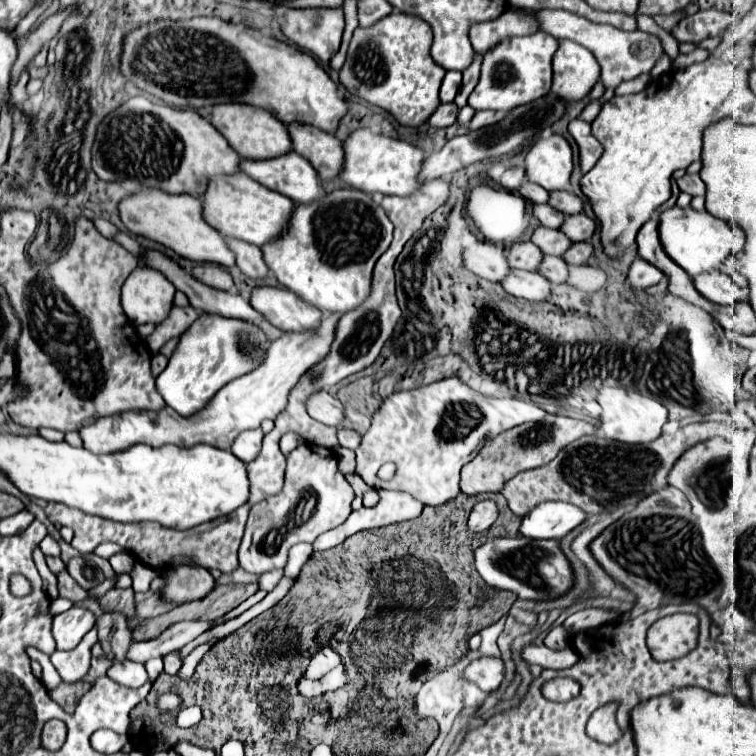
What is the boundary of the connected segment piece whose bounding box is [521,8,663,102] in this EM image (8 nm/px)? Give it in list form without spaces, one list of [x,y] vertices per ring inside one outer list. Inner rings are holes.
[[[521,10],[527,14],[533,14],[539,30],[551,34],[557,40],[573,40],[585,48],[591,48],[591,52],[595,54],[599,66],[601,66],[601,84],[605,86],[605,94],[601,98],[601,102],[607,102],[613,98],[613,90],[625,82],[625,80],[633,80],[643,72],[649,72],[653,68],[653,64],[657,62],[659,54],[663,52],[661,42],[657,36],[651,36],[647,32],[635,30],[635,32],[623,32],[617,28],[611,28],[609,24],[595,24],[589,22],[587,18],[581,18],[573,12],[567,10]]]

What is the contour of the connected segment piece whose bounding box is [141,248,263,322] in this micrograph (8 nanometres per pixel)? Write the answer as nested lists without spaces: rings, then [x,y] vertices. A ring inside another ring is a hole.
[[[143,248],[143,252],[141,252],[141,258],[143,258],[143,262],[149,266],[149,268],[153,268],[153,270],[159,270],[161,274],[165,274],[165,278],[167,280],[171,280],[171,284],[175,284],[175,288],[177,290],[181,290],[187,298],[189,298],[189,302],[191,302],[191,306],[195,308],[195,310],[201,310],[201,312],[209,312],[209,314],[219,314],[219,316],[227,316],[227,318],[239,318],[239,320],[249,320],[249,322],[255,322],[255,320],[263,320],[263,316],[259,316],[253,308],[251,308],[251,304],[245,300],[245,298],[241,298],[239,294],[235,294],[235,292],[225,292],[225,290],[217,290],[217,288],[211,288],[211,286],[207,286],[207,284],[203,284],[203,282],[199,282],[199,280],[195,280],[189,272],[185,272],[179,264],[175,264],[169,256],[165,256],[163,252],[159,252],[159,250],[147,250],[147,248]]]

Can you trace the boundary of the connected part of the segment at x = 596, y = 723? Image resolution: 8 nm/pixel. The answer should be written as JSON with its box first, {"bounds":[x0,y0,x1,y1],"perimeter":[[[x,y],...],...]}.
{"bounds":[587,704,621,744],"perimeter":[[[605,704],[591,716],[587,734],[603,744],[613,744],[621,736],[621,730],[615,724],[615,704]]]}

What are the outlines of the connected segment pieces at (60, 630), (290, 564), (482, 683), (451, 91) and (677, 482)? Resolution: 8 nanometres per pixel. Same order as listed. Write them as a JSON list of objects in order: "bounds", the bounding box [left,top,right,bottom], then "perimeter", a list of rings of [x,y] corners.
[{"bounds":[53,606,95,650],"perimeter":[[[73,606],[71,610],[57,614],[53,618],[53,638],[57,642],[57,650],[75,648],[93,626],[95,626],[95,616],[85,608]]]},{"bounds":[285,544,311,578],"perimeter":[[[297,544],[295,548],[291,548],[289,560],[287,560],[287,566],[285,566],[285,576],[297,578],[299,570],[309,560],[309,556],[311,556],[311,546],[309,544]]]},{"bounds":[465,658,503,692],"perimeter":[[[479,658],[467,668],[465,676],[473,680],[483,692],[493,692],[503,680],[503,660],[501,658]]]},{"bounds":[441,72,461,102],"perimeter":[[[447,72],[441,84],[441,102],[453,102],[461,86],[461,72]]]},{"bounds":[669,438,729,514],"perimeter":[[[711,438],[707,442],[701,442],[689,448],[681,456],[681,460],[677,460],[675,468],[669,474],[669,484],[679,488],[687,496],[687,500],[693,506],[693,514],[699,514],[703,510],[719,512],[725,508],[725,498],[729,488],[727,462],[729,462],[729,446],[725,438]]]}]

